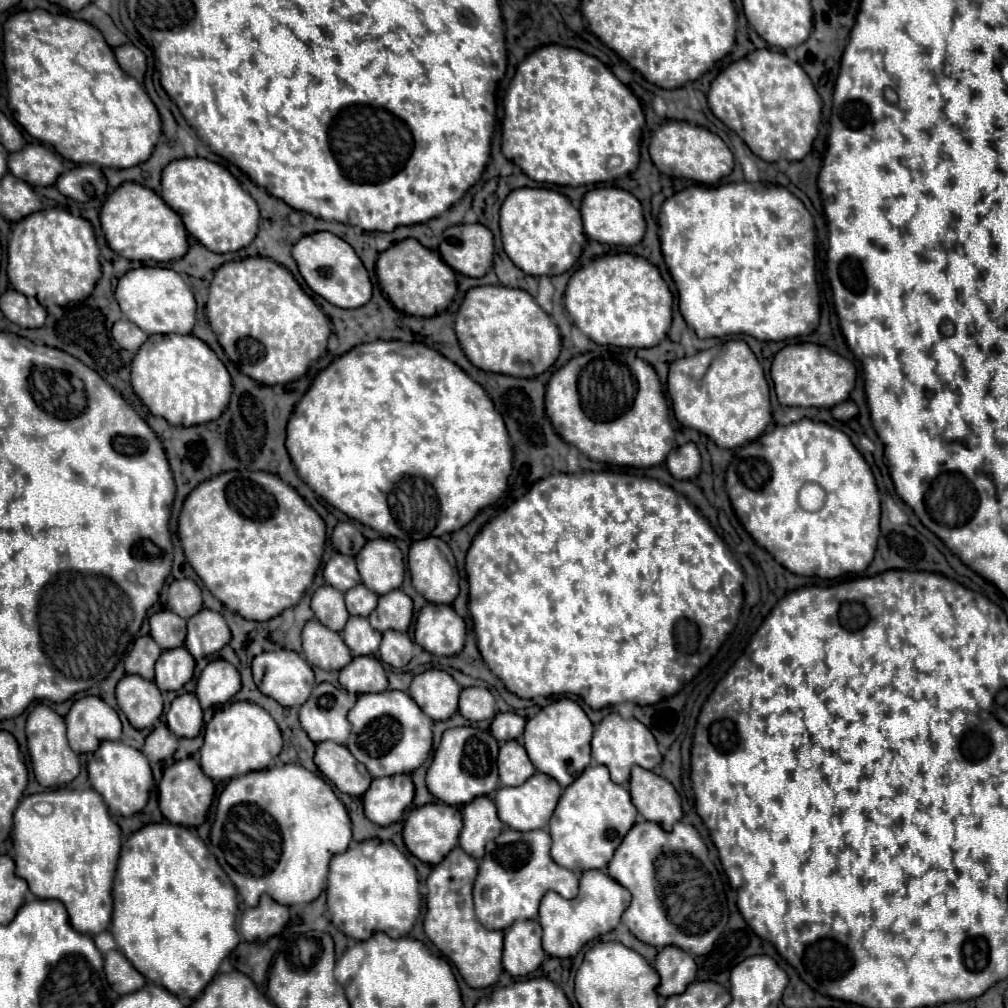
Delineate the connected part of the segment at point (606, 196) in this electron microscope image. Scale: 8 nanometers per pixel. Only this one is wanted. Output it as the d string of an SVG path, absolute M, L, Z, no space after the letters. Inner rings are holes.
M603 186L603 188L589 190L581 202L581 216L583 216L585 234L591 240L597 240L601 244L633 246L645 234L645 218L643 218L641 202L631 192L615 188L615 186Z

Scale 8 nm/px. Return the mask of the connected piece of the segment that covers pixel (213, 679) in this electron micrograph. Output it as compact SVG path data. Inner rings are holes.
M217 658L203 668L197 680L195 694L201 702L201 708L209 708L209 706L225 704L229 698L233 698L239 692L239 688L241 688L241 678L237 668L227 660Z

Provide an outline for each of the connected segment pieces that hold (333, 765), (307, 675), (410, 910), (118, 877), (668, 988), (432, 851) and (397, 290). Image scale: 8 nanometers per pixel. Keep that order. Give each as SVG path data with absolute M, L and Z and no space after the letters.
M317 744L315 764L325 778L329 778L349 796L363 796L363 792L369 788L371 774L363 766L359 768L355 756L351 756L351 752L341 744Z
M285 648L265 650L263 654L255 656L251 662L251 672L253 672L253 680L259 688L259 692L277 700L281 706L287 706L287 708L305 704L315 686L313 668L305 660L305 656L299 652L293 652L293 650L285 650Z
M365 840L331 858L327 910L331 922L343 934L355 940L367 940L375 930L381 930L391 938L401 938L413 928L419 908L421 896L417 872L393 842Z
M171 822L145 824L121 846L113 884L113 902L111 934L119 950L135 968L139 968L139 972L143 972L145 978L167 988L179 998L197 998L217 974L223 958L227 958L239 942L235 932L235 886L197 832Z
M667 946L663 950L659 950L657 958L655 958L655 970L659 972L659 996L673 996L673 994L681 994L687 984L691 984L697 976L697 966L695 960L691 958L689 952L675 948L675 946Z
M429 802L429 804L413 808L409 812L405 826L403 826L403 840L405 840L405 846L409 848L409 852L413 856L417 856L425 864L435 866L447 856L447 852L453 846L457 846L459 832L461 832L461 812L459 812L459 808L443 804L443 802Z
M413 238L395 242L391 248L379 254L377 278L391 304L409 316L435 316L449 307L457 293L455 272L443 264L437 250L429 250Z

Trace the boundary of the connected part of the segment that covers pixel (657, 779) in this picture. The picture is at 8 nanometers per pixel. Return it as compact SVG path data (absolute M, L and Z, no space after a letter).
M635 766L629 778L629 792L633 804L645 820L657 822L661 828L671 830L671 826L681 820L681 798L673 784L655 772Z

